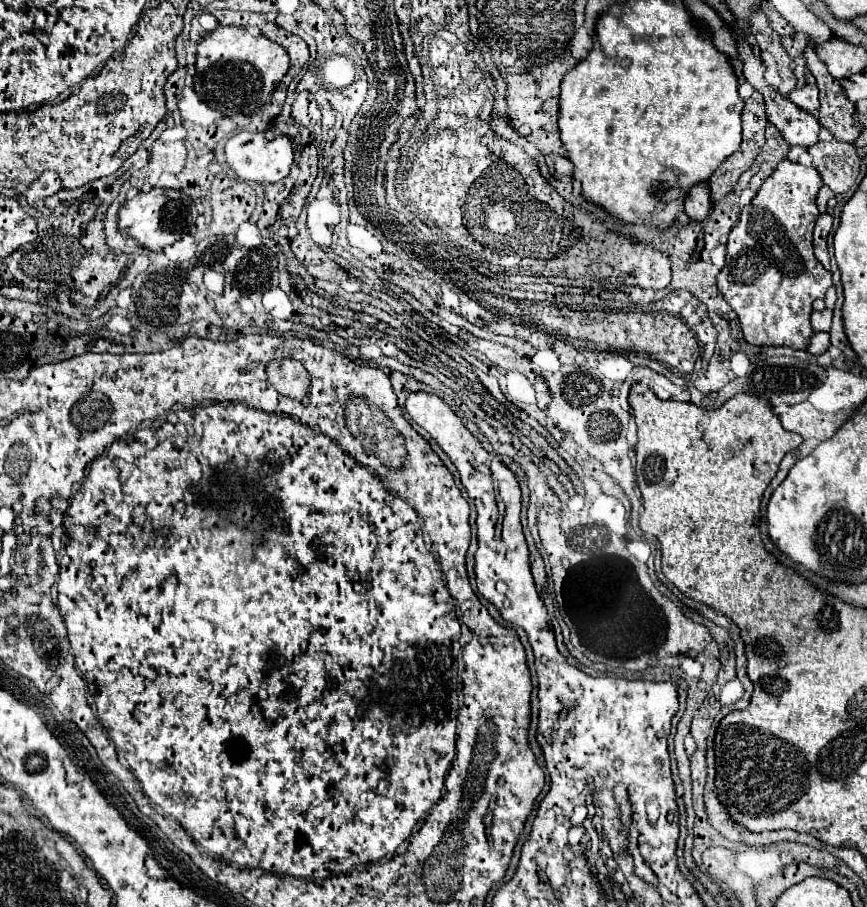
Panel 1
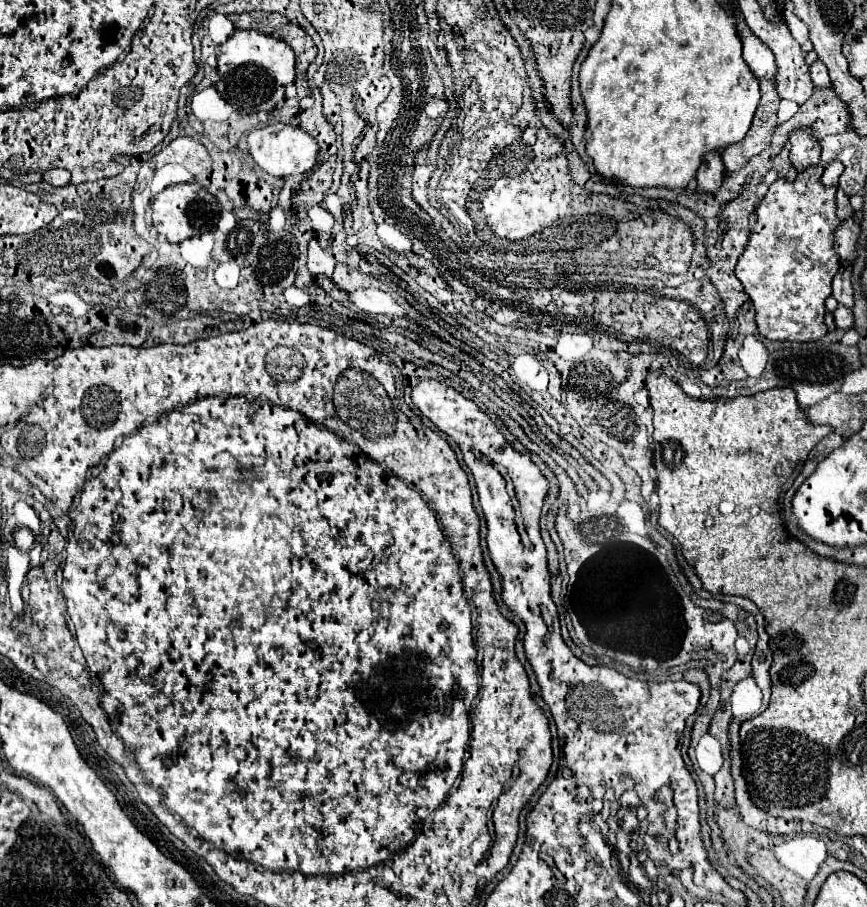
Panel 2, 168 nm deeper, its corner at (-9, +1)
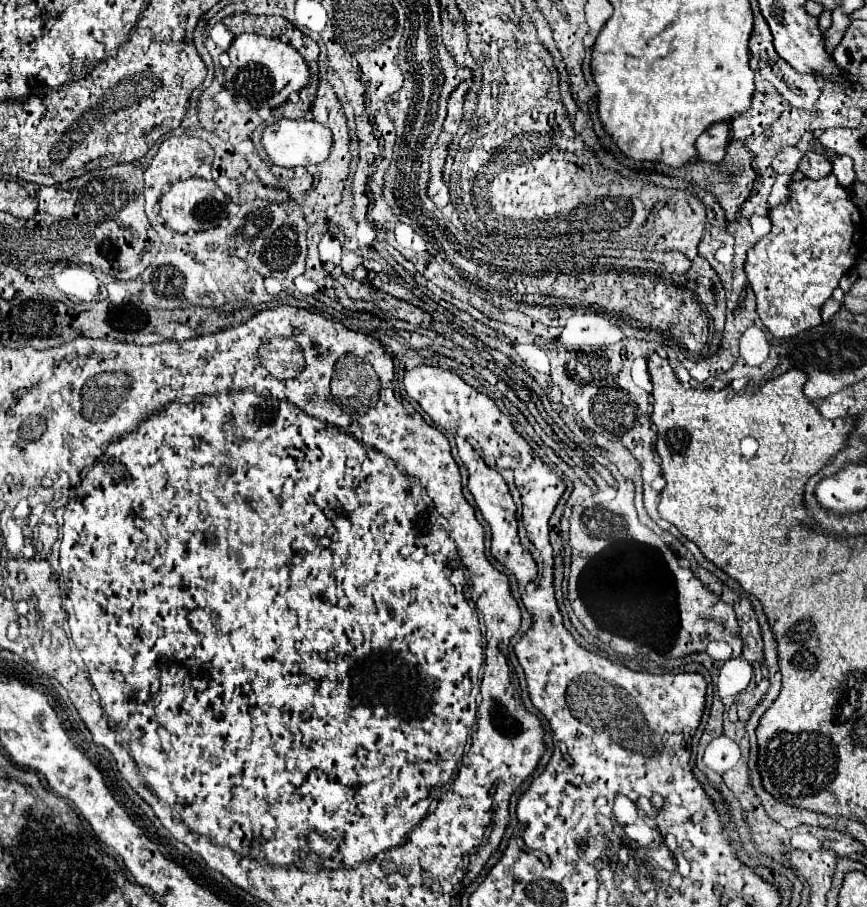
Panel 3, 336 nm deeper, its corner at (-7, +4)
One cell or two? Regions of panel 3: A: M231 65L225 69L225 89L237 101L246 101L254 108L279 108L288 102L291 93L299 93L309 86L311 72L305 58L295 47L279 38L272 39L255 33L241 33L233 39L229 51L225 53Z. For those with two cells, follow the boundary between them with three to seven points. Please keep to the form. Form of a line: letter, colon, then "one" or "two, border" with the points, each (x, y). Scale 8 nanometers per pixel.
A: one

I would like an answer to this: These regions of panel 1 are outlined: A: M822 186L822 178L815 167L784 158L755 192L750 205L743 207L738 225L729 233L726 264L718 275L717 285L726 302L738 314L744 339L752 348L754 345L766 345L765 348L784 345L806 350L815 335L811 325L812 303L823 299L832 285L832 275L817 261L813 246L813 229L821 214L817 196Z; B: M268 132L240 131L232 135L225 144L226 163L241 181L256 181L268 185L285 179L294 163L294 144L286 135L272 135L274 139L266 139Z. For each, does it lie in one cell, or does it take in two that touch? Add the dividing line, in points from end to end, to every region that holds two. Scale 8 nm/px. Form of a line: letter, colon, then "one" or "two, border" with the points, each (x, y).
A: one
B: one

